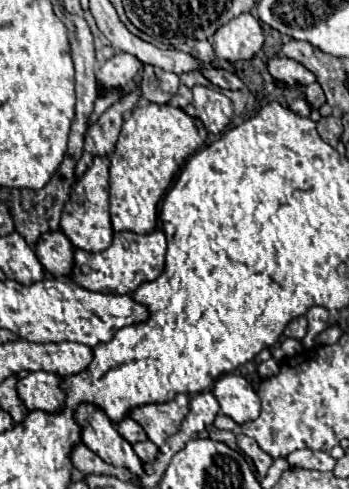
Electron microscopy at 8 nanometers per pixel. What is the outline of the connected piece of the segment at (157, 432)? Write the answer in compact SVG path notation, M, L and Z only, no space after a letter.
M179 393L175 399L167 403L149 403L139 405L129 411L129 417L135 419L147 433L147 437L157 445L163 447L169 435L179 431L183 417L189 411L189 395Z

